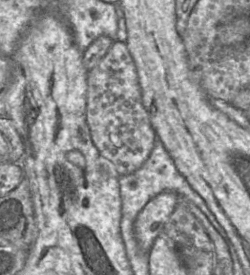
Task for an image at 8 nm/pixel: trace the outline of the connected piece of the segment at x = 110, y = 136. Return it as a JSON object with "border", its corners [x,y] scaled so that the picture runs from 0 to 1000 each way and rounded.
{"border":[[[460,145],[400,225],[348,265],[344,444],[376,531],[448,593],[472,640],[556,615],[616,535],[624,484],[568,375],[536,218],[496,153]]]}

